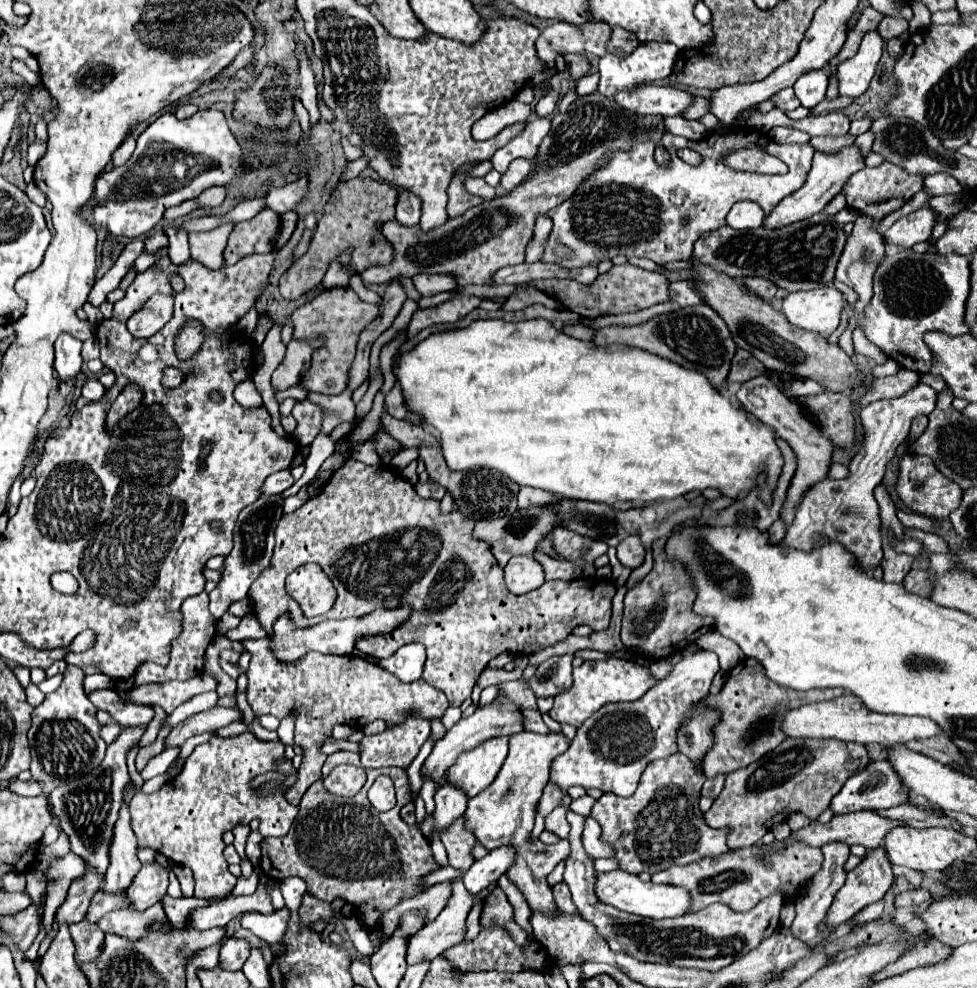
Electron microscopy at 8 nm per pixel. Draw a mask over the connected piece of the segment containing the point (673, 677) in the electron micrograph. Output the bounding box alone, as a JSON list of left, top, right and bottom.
[550,651,720,805]

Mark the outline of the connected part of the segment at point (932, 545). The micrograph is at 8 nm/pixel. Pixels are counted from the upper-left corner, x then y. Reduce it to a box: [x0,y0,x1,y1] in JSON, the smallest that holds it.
[904,527,950,553]

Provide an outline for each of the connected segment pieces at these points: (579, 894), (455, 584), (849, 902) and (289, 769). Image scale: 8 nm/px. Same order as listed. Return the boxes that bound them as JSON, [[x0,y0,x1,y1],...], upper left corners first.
[[564,809,784,971],[250,457,614,707],[824,847,894,929],[130,732,298,899]]

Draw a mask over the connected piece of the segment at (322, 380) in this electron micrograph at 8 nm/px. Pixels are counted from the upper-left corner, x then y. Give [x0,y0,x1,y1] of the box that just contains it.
[288,287,378,395]

